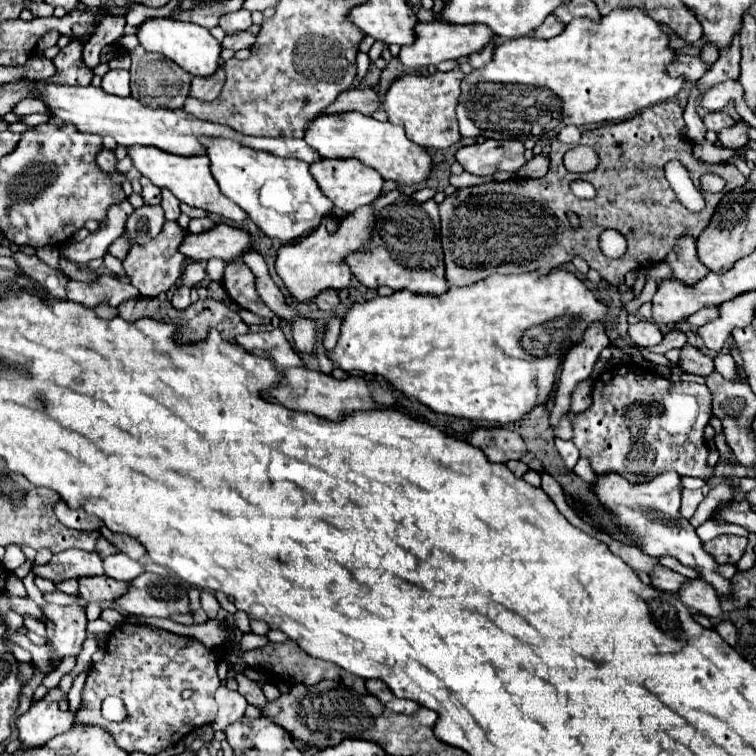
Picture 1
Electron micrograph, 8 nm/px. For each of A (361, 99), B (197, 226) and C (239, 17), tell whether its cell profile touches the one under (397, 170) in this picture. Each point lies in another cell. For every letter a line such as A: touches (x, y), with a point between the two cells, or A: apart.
A: touches (347, 112)
B: apart
C: apart

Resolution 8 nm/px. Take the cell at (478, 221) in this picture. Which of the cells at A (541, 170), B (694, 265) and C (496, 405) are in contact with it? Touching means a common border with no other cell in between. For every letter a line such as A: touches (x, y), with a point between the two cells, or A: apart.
A: touches (546, 172)
B: touches (676, 241)
C: touches (506, 274)

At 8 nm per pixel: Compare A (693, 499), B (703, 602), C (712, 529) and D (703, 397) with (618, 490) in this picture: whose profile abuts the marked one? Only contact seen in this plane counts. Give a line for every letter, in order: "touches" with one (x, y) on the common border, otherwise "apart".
A: touches (680, 506)
B: touches (710, 584)
C: touches (698, 537)
D: touches (639, 481)

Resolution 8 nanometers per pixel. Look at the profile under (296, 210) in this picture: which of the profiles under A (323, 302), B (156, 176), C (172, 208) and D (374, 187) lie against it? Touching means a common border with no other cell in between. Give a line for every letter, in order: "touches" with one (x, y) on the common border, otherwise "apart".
A: apart
B: touches (222, 191)
C: apart
D: touches (319, 187)

